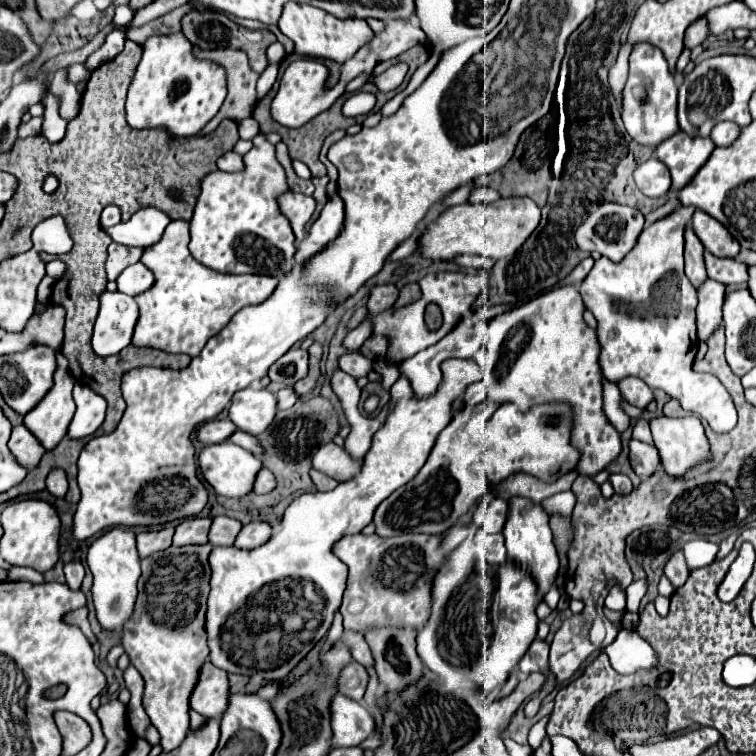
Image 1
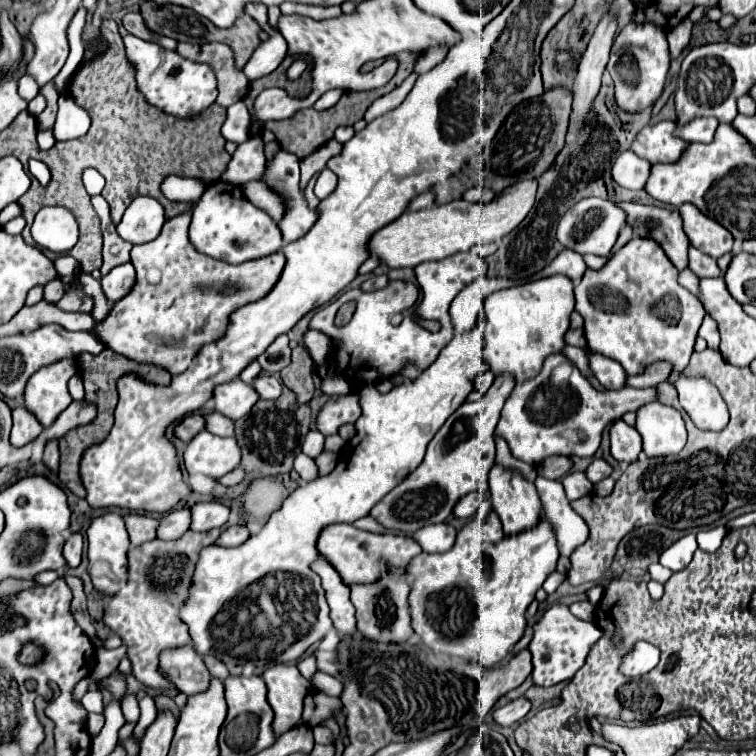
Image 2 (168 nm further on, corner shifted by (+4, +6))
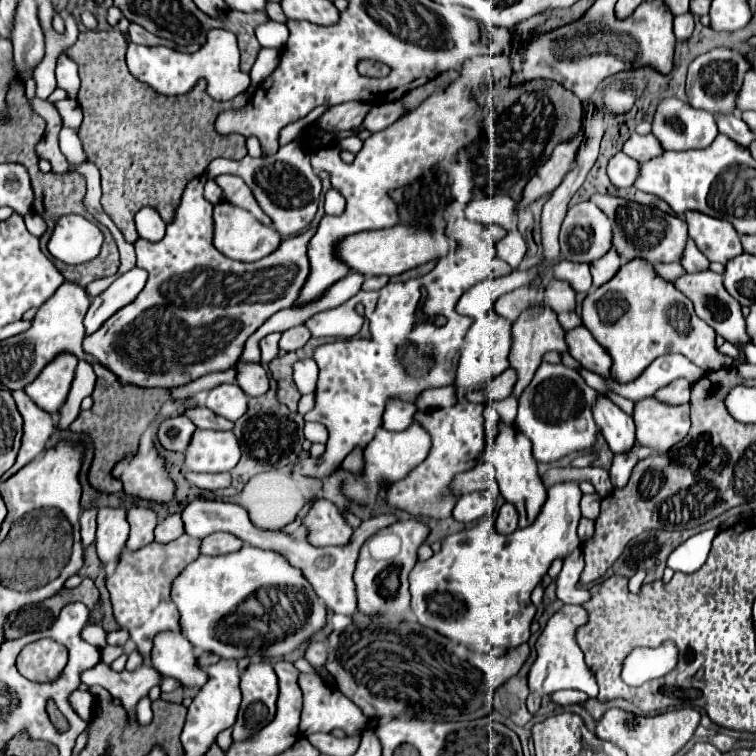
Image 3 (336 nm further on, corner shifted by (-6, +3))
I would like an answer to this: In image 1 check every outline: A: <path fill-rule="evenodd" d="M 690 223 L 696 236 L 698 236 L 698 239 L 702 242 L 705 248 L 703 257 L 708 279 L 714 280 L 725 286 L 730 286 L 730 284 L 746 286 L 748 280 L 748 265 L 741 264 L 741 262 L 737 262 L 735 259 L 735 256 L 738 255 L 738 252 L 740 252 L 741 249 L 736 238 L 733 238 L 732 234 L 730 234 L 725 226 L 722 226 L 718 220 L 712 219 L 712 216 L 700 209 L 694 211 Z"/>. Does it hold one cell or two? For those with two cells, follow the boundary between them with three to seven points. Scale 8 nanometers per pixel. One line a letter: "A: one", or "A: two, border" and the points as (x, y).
A: two, border (705, 251), (707, 250), (718, 257), (734, 258)

